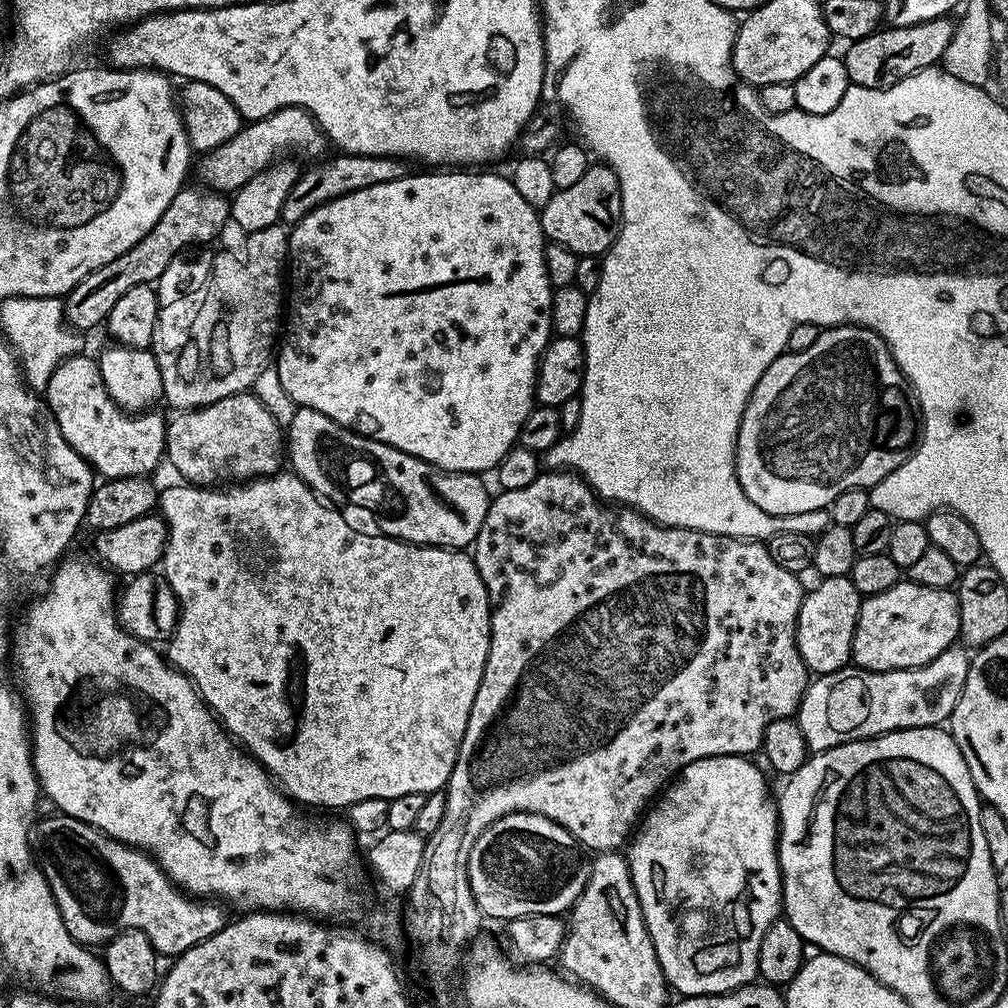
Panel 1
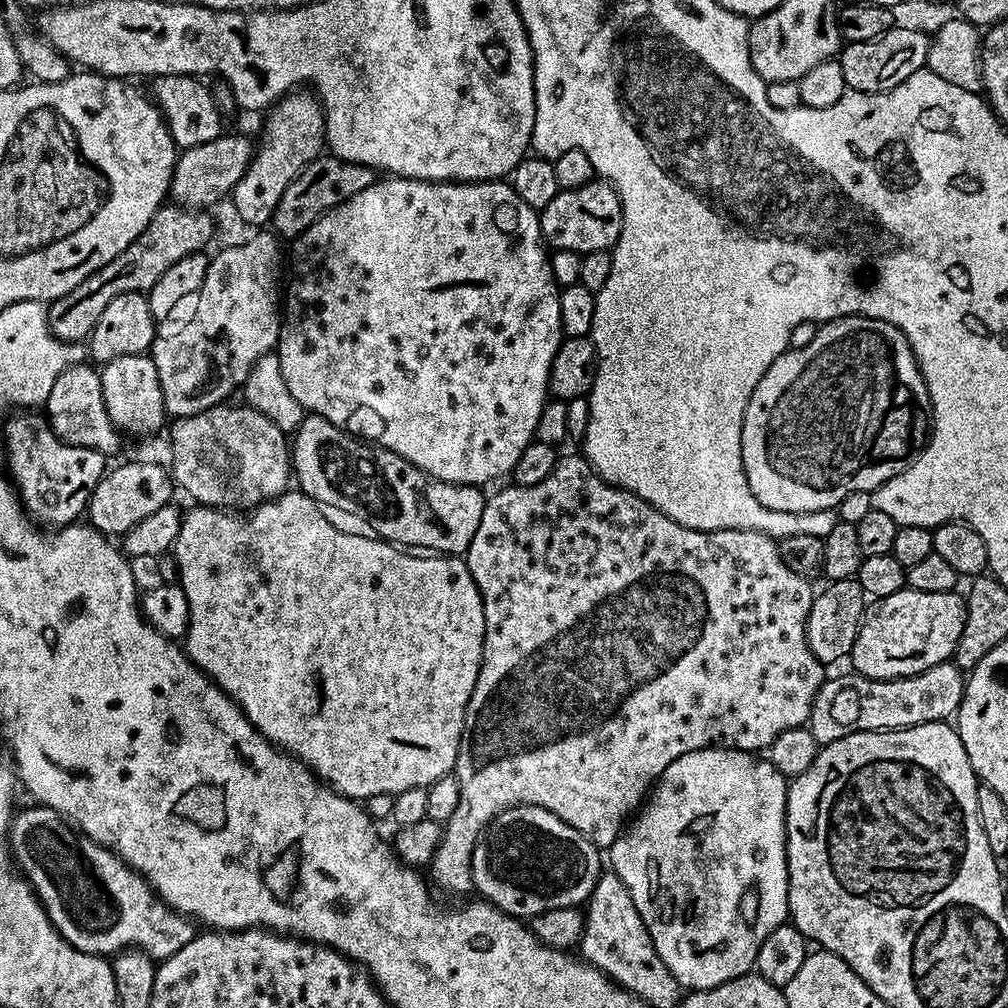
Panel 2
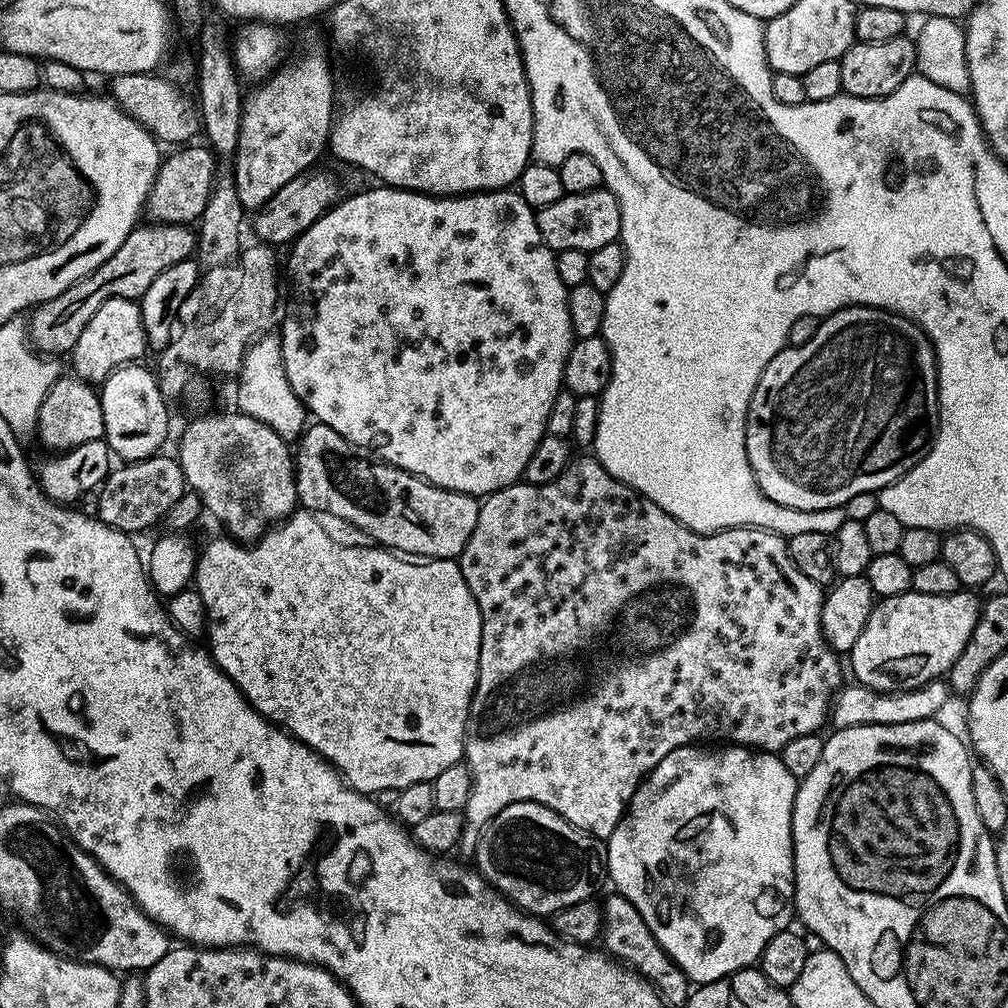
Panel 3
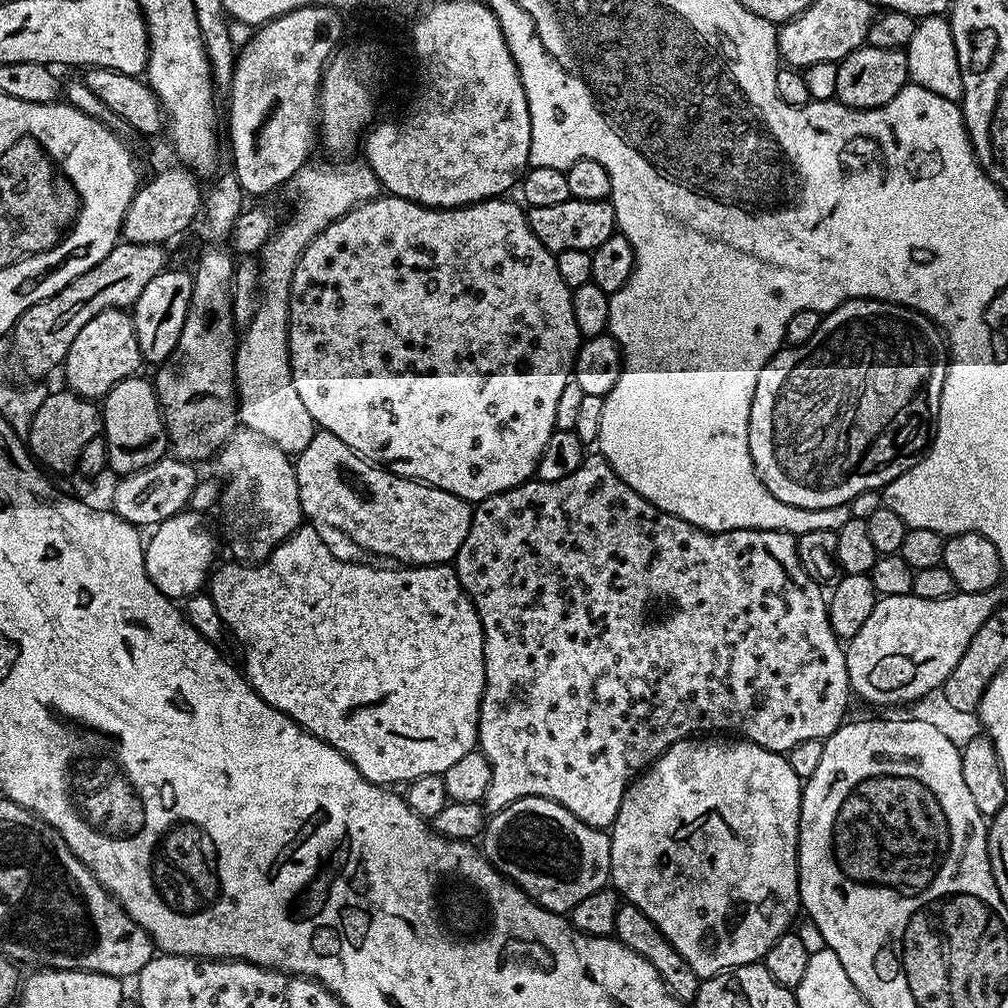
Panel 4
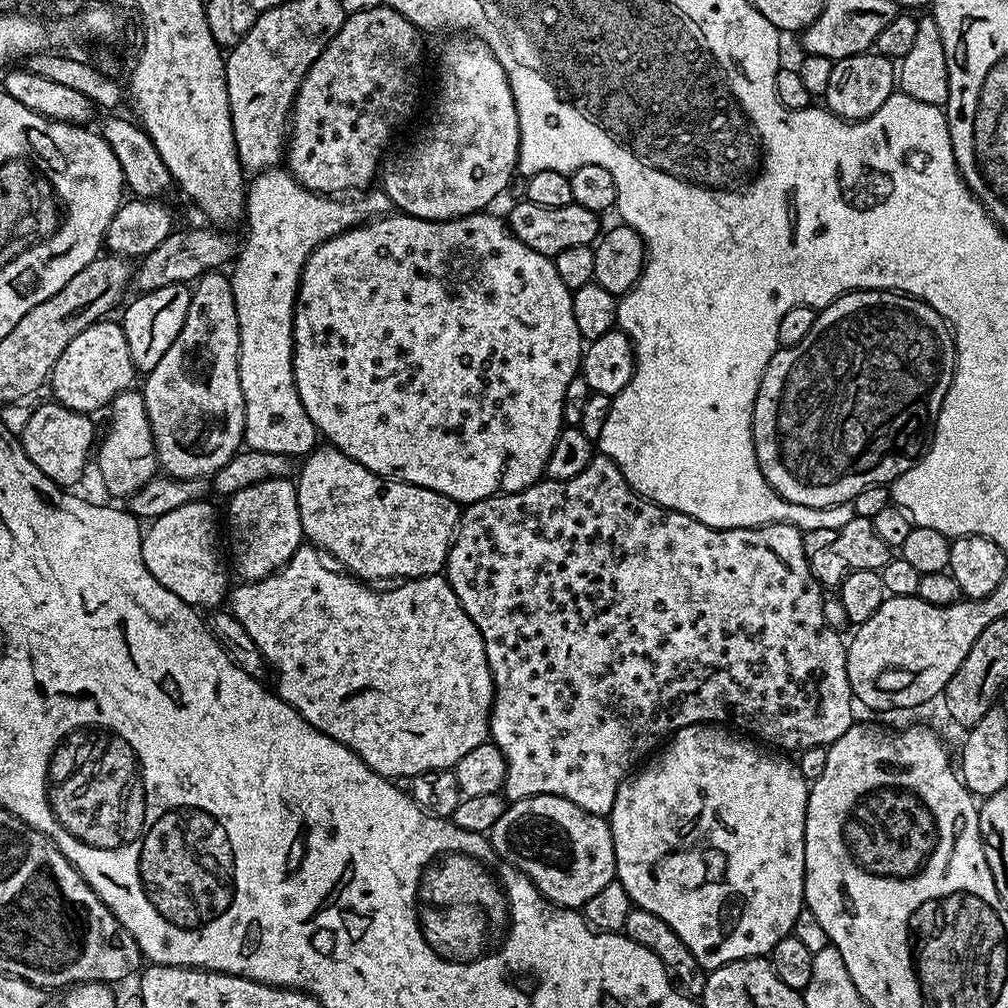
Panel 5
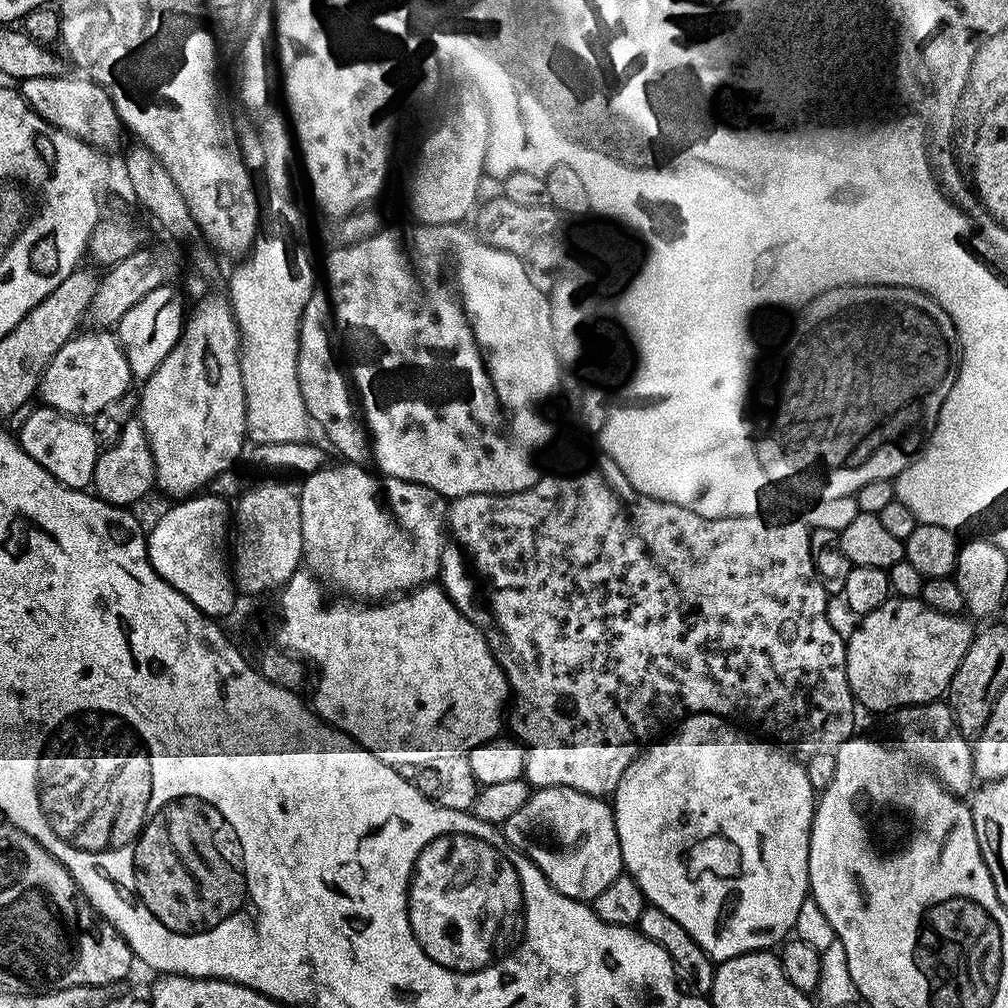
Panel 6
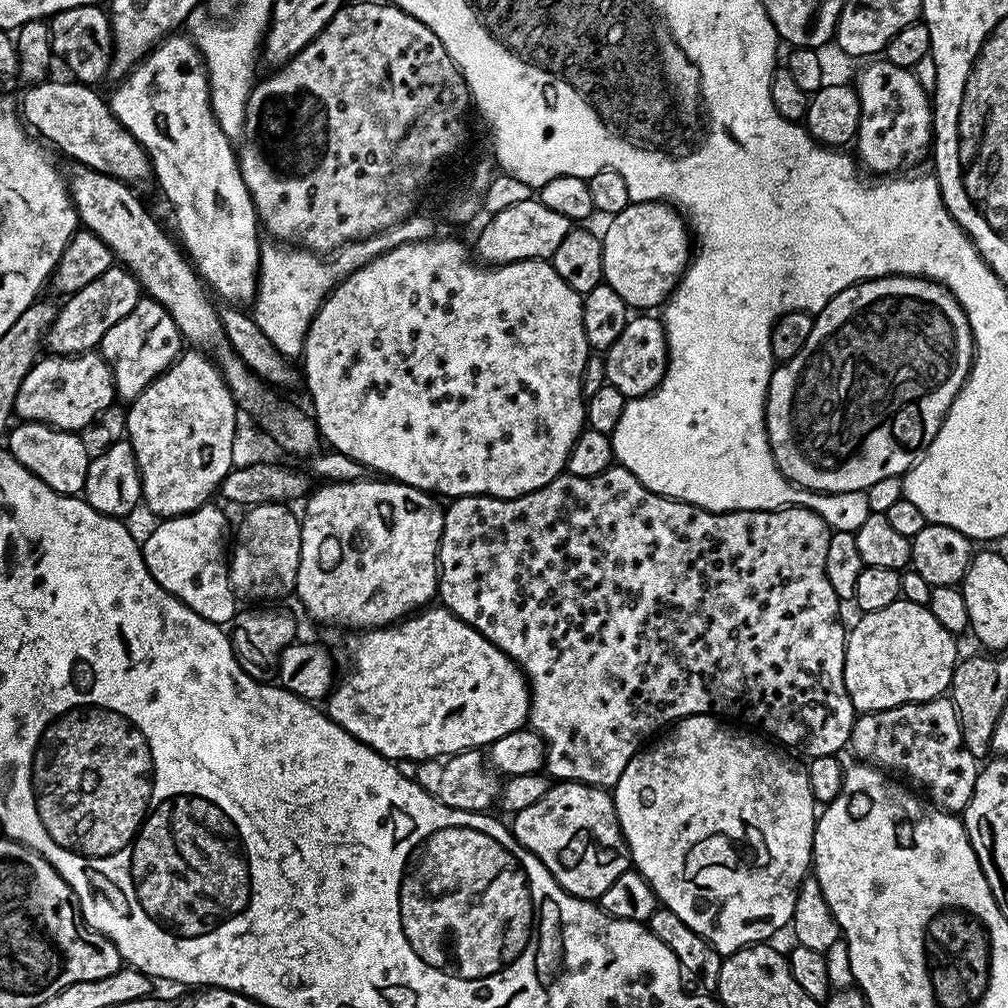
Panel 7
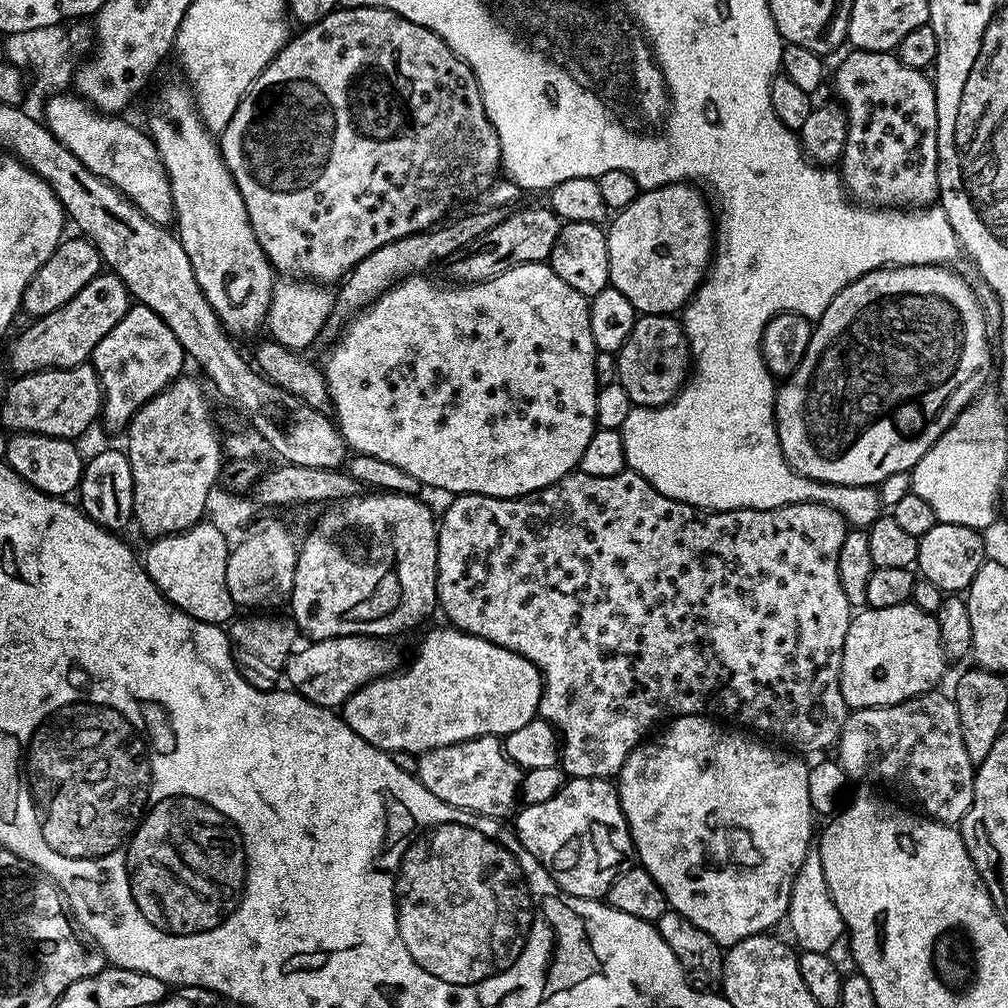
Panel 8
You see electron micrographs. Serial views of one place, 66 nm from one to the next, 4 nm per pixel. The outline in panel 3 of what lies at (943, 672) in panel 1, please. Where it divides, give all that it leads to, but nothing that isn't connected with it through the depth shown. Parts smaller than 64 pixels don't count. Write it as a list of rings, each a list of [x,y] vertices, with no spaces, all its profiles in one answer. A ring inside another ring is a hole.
[[[943,679],[932,680],[921,688],[911,688],[905,692],[879,692],[867,688],[865,684],[849,684],[849,688],[841,687],[835,693],[830,709],[830,724],[833,729],[931,720],[941,715],[939,712],[947,706],[948,696],[950,697],[950,689]]]

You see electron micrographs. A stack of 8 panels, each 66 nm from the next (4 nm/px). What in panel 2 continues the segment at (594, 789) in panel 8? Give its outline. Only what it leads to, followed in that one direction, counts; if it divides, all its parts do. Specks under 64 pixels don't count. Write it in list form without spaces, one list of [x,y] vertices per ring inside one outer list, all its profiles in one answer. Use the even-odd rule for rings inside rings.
[[[523,804],[495,816],[472,850],[472,883],[488,903],[513,918],[583,905],[602,875],[601,849],[542,806]]]

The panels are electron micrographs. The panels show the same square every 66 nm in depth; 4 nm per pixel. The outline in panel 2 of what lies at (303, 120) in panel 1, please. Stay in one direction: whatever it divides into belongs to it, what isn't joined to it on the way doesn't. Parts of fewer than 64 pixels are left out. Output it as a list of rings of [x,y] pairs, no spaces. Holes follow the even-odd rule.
[[[221,134],[218,138],[214,138],[214,142],[202,142],[202,146],[194,146],[193,148],[183,149],[177,155],[176,165],[174,166],[174,174],[172,175],[172,186],[170,196],[179,207],[190,208],[193,210],[211,209],[211,204],[216,204],[220,199],[231,197],[234,186],[238,186],[238,182],[242,178],[242,174],[246,174],[246,170],[250,166],[254,155],[254,144],[247,140],[244,136],[228,136],[229,134]]]

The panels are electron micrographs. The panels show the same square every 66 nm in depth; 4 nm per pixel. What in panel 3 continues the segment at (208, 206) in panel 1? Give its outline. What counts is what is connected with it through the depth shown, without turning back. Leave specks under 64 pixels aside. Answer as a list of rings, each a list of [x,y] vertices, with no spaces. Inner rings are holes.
[[[155,222],[143,224],[133,228],[126,238],[126,242],[122,242],[122,246],[118,246],[114,255],[106,258],[106,262],[102,262],[102,266],[98,266],[98,270],[94,270],[90,275],[74,282],[69,288],[62,290],[62,294],[50,298],[45,304],[37,304],[35,308],[31,309],[32,321],[31,318],[27,321],[27,335],[30,337],[32,348],[37,353],[48,358],[60,358],[63,352],[64,355],[71,353],[82,330],[86,330],[86,322],[90,322],[90,318],[94,318],[94,314],[98,314],[100,307],[109,298],[121,296],[139,301],[146,294],[146,290],[150,290],[150,282],[154,282],[154,278],[158,278],[158,274],[162,274],[162,270],[170,270],[170,266],[189,259],[197,251],[197,233],[191,227],[183,224],[158,224]]]

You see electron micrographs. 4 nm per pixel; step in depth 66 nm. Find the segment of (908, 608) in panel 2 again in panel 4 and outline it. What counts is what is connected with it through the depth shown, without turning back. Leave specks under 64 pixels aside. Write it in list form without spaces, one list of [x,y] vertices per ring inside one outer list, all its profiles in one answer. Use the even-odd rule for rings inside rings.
[[[997,586],[985,592],[961,592],[937,600],[907,596],[881,596],[877,599],[870,618],[862,625],[862,630],[854,634],[846,644],[846,670],[851,691],[872,704],[908,704],[920,700],[939,689],[950,678],[958,658],[966,654],[970,638],[978,634],[982,622],[994,614],[1005,603],[1003,587]]]

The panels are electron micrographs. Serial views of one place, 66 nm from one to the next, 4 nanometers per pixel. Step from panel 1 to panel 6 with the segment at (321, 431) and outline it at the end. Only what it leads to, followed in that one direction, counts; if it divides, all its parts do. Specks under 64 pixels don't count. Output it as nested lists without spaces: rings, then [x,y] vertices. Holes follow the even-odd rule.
[[[340,462],[337,468],[323,468],[303,477],[301,484],[304,485],[298,488],[298,497],[304,543],[303,563],[321,585],[337,588],[348,595],[345,597],[360,602],[384,602],[422,588],[439,577],[450,507],[445,497],[421,484],[379,475],[356,462]]]

